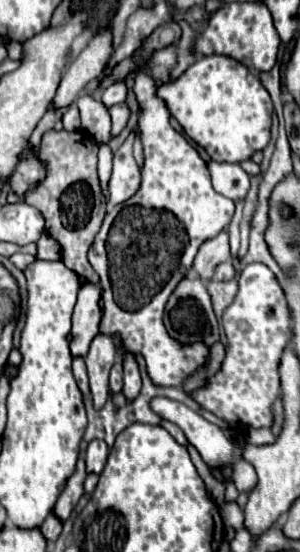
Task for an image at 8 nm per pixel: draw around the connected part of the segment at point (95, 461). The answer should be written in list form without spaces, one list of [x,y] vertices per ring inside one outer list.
[[[91,441],[87,447],[87,471],[89,473],[101,473],[107,463],[109,447],[105,441]]]

